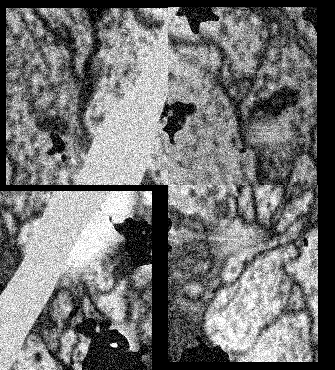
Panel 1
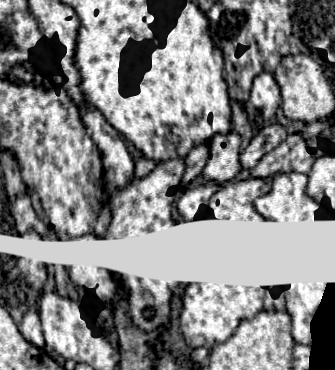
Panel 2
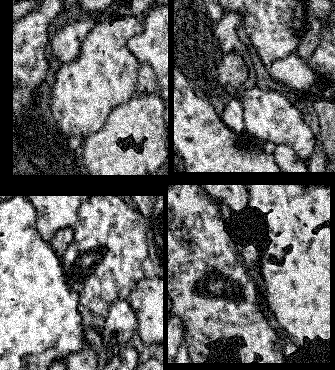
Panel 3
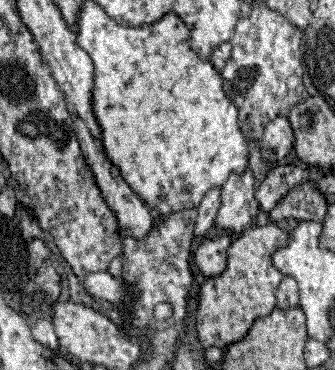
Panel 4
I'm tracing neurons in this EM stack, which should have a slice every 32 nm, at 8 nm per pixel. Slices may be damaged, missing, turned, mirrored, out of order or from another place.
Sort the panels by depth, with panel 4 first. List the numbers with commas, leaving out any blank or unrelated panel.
4, 2, 3, 1

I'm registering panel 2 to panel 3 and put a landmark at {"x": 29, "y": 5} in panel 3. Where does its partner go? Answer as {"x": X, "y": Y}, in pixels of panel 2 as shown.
{"x": 155, "y": 164}

